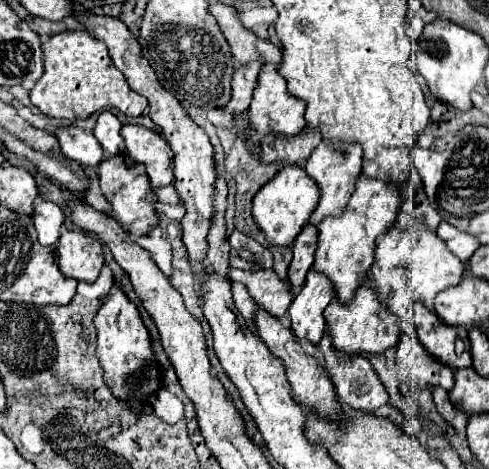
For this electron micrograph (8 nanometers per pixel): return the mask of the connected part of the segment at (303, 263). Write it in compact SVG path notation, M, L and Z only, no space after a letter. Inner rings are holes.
M306 228L296 236L294 240L294 258L292 264L288 268L288 278L294 286L302 286L306 272L312 268L314 264L314 252L316 252L316 240L318 240L318 232L316 228Z

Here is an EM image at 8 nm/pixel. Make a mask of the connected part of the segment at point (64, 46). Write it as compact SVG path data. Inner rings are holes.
M60 32L42 44L44 74L30 90L32 104L46 116L58 120L86 120L104 108L118 108L128 116L140 116L148 106L146 98L134 94L124 74L112 66L108 48L90 32Z

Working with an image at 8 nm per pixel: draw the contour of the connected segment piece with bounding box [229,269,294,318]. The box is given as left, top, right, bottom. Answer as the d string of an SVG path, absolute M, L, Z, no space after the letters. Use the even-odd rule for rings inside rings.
M229 269L229 277L248 286L252 300L256 300L266 312L276 318L284 318L288 306L294 300L290 286L278 278L273 270L261 269L248 271L243 269Z

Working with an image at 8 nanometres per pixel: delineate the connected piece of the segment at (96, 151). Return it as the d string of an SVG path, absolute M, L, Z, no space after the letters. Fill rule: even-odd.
M66 126L56 130L56 138L62 152L82 166L98 166L104 160L104 150L92 132L86 132L78 126Z

